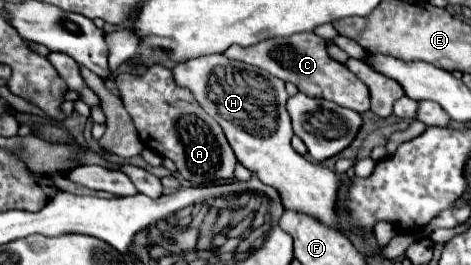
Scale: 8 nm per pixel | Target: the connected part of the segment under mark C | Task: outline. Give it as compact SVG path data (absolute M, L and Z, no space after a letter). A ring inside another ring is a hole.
M314 32L294 34L288 38L270 38L250 48L234 44L224 52L224 56L264 68L270 74L282 78L284 82L294 82L296 88L308 96L336 102L338 106L350 108L354 112L364 112L366 108L370 108L370 92L366 84L362 84L344 64L332 60L326 52L326 42Z

